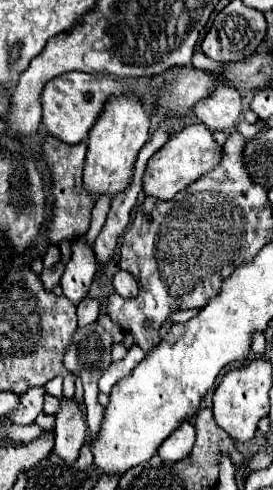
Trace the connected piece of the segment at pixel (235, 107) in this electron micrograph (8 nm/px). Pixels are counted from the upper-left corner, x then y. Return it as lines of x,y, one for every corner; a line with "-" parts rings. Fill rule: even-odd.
220,84
212,96
200,104
196,104
194,114
212,130
230,130
242,116
240,92

